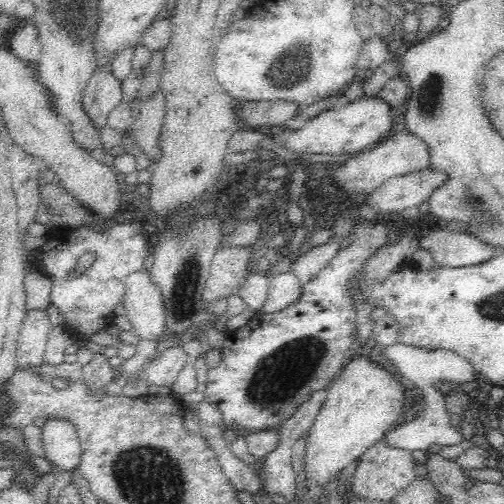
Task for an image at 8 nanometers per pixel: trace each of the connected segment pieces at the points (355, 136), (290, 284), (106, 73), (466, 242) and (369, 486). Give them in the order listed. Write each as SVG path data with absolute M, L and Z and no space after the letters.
M380 97L360 98L360 100L350 101L347 105L330 110L322 111L320 114L308 119L307 124L300 129L289 131L283 137L284 146L297 154L352 154L368 150L375 146L381 140L387 138L392 126L392 115L390 114L390 105L380 99Z
M292 272L271 275L269 276L268 284L266 300L254 312L271 313L276 310L282 310L282 308L293 304L300 295L300 290L302 290L298 277Z
M106 66L94 72L82 96L82 108L96 129L107 125L110 111L122 100L121 82L110 70L111 67Z
M430 224L428 232L424 232L418 240L420 249L430 251L436 267L473 266L483 264L486 260L490 260L496 255L495 250L481 242L480 239L472 237L472 235L468 235L464 231L457 232L444 226Z
M385 436L380 438L366 449L356 461L356 471L350 482L350 499L372 499L384 503L394 502L393 498L407 486L411 485L418 476L415 466L417 465L412 458L412 450L404 450L396 446L390 446Z

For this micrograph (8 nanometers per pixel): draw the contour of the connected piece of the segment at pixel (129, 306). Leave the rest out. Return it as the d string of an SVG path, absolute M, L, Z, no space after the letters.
M143 269L126 278L123 304L130 331L138 336L139 342L158 341L158 336L166 333L160 289L150 281L150 276Z

